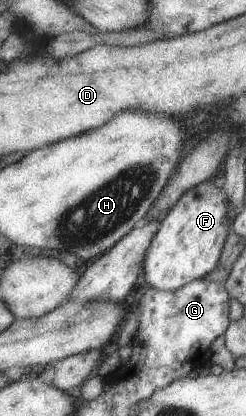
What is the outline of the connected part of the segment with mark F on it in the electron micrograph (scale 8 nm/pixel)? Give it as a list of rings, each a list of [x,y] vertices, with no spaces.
[[[213,178],[203,180],[199,185],[195,185],[195,187],[183,192],[166,213],[164,219],[160,221],[151,247],[148,249],[144,263],[144,279],[147,285],[156,290],[176,290],[190,281],[199,280],[204,275],[207,275],[217,265],[229,229],[228,199],[219,182],[214,182]]]

